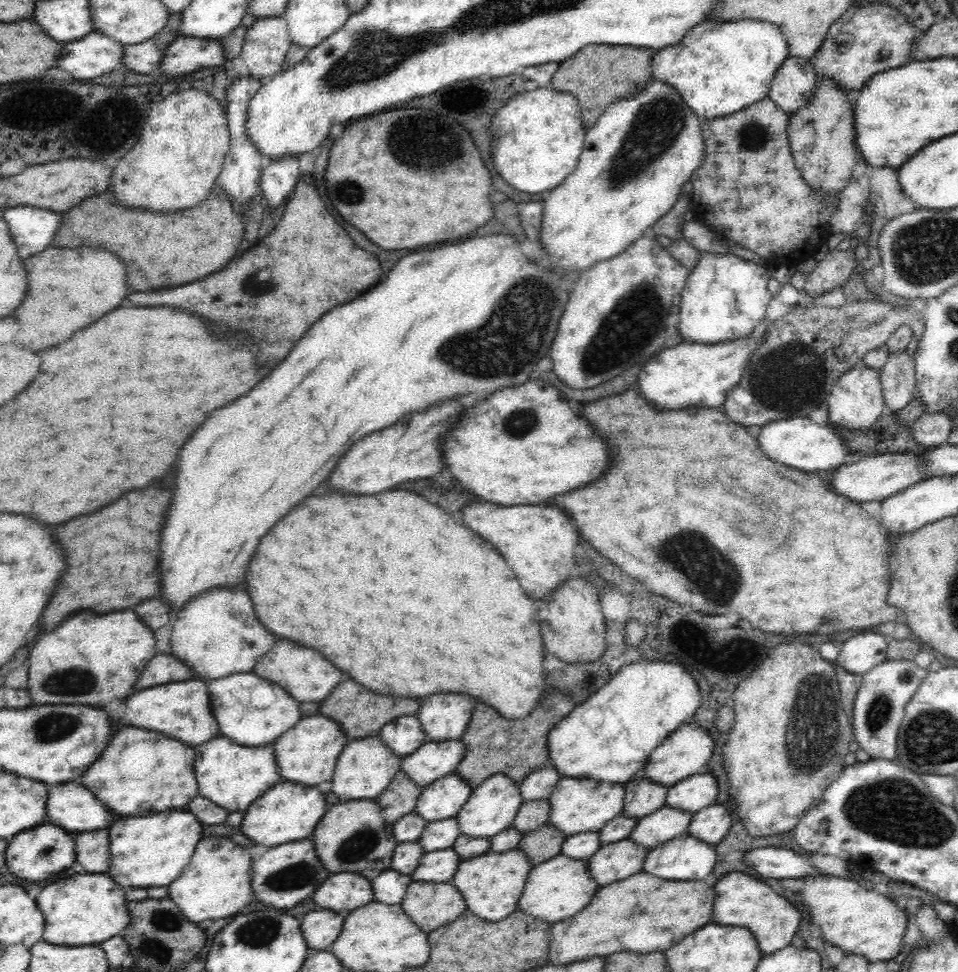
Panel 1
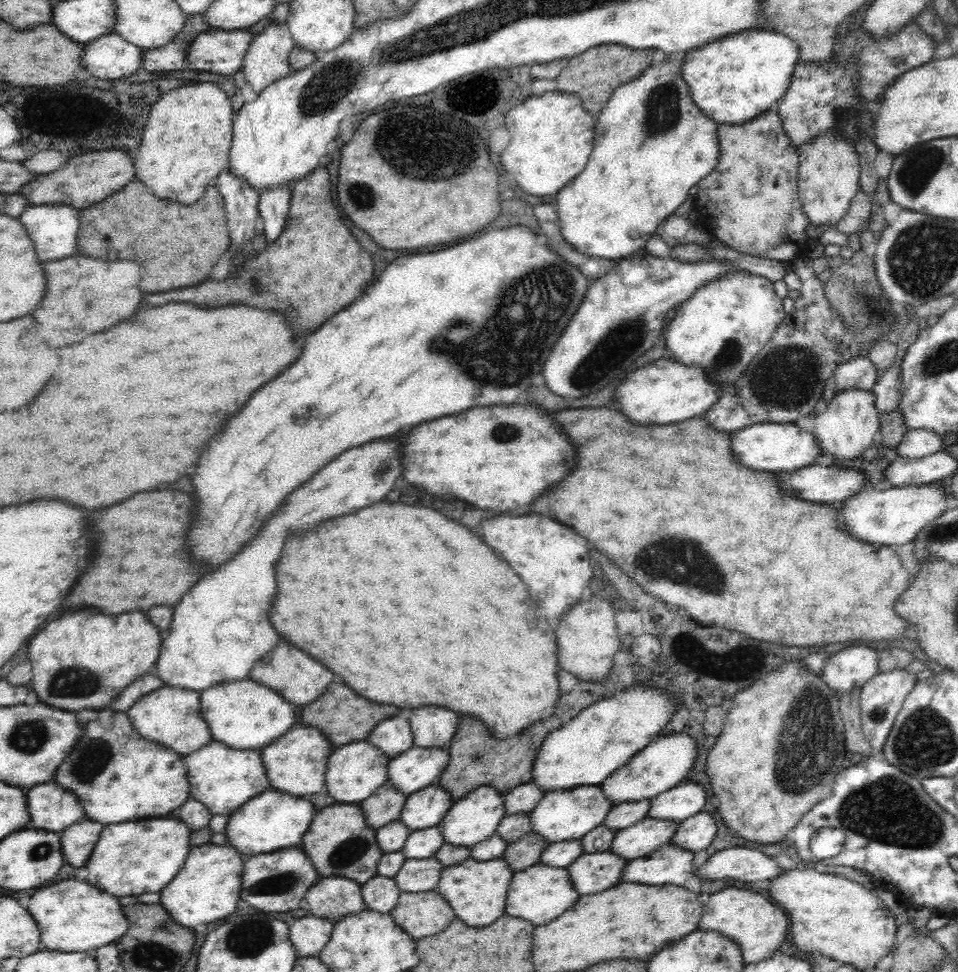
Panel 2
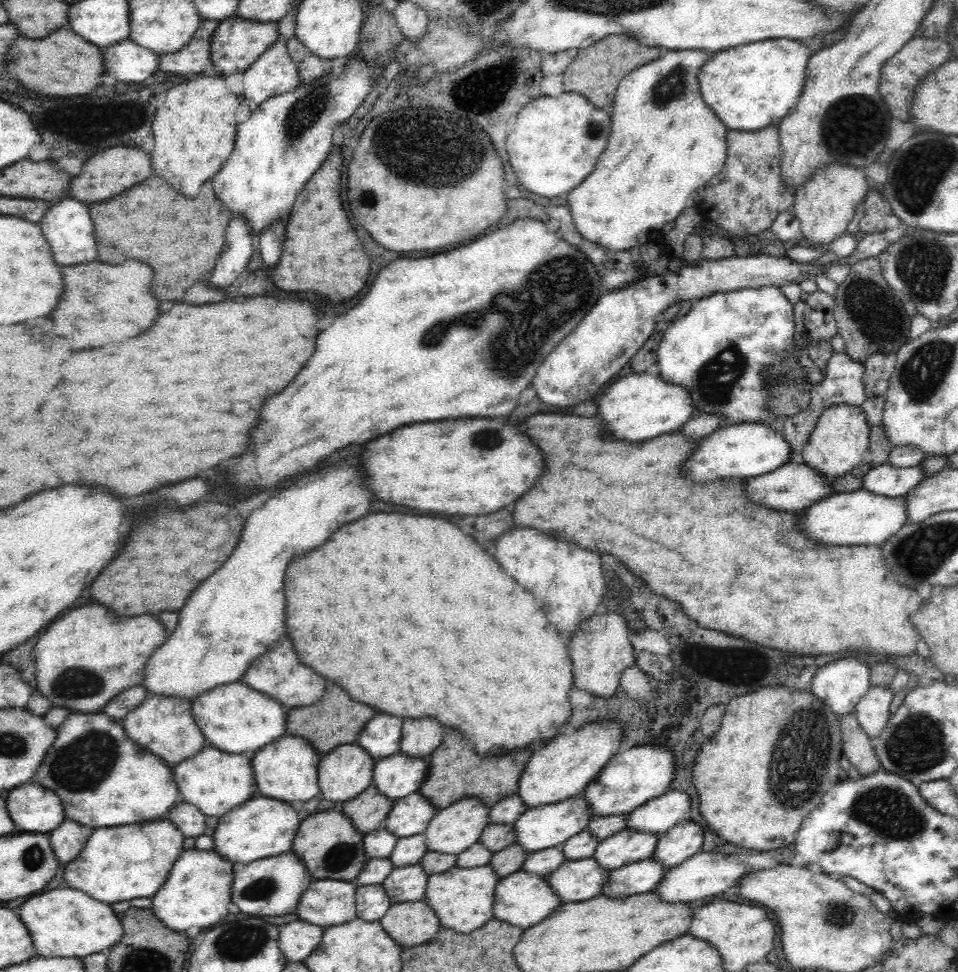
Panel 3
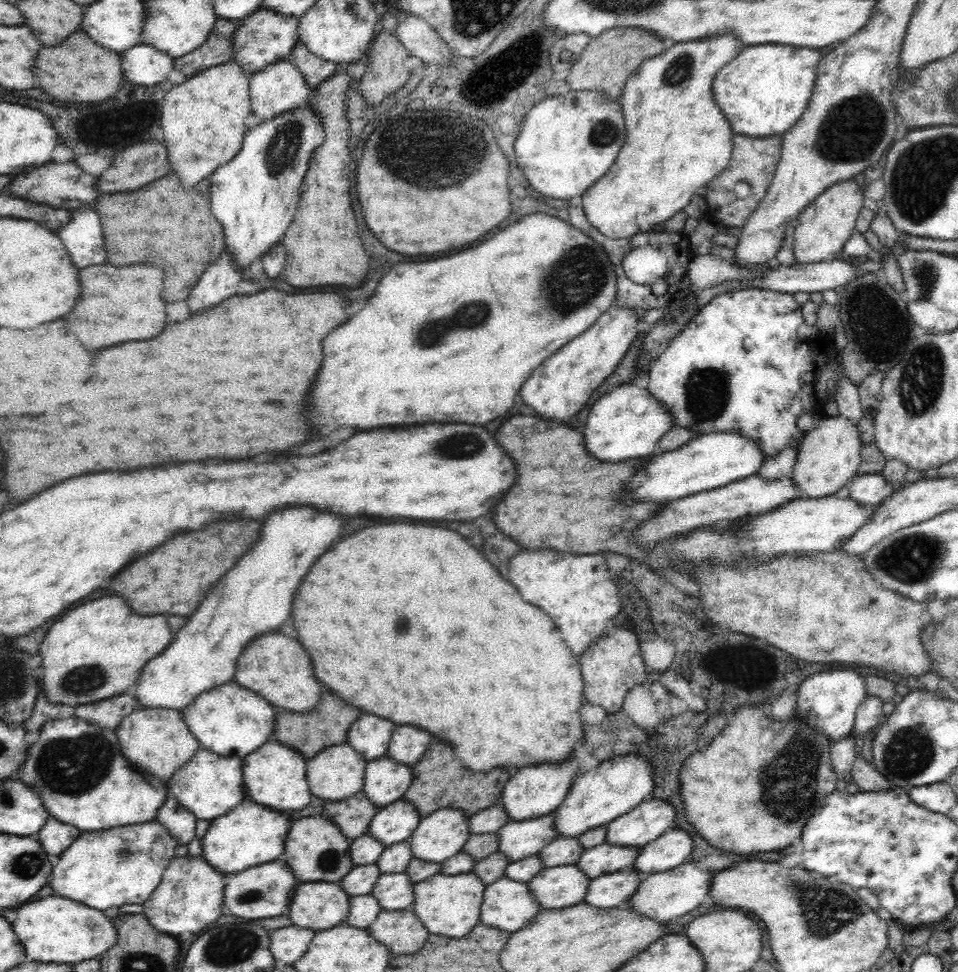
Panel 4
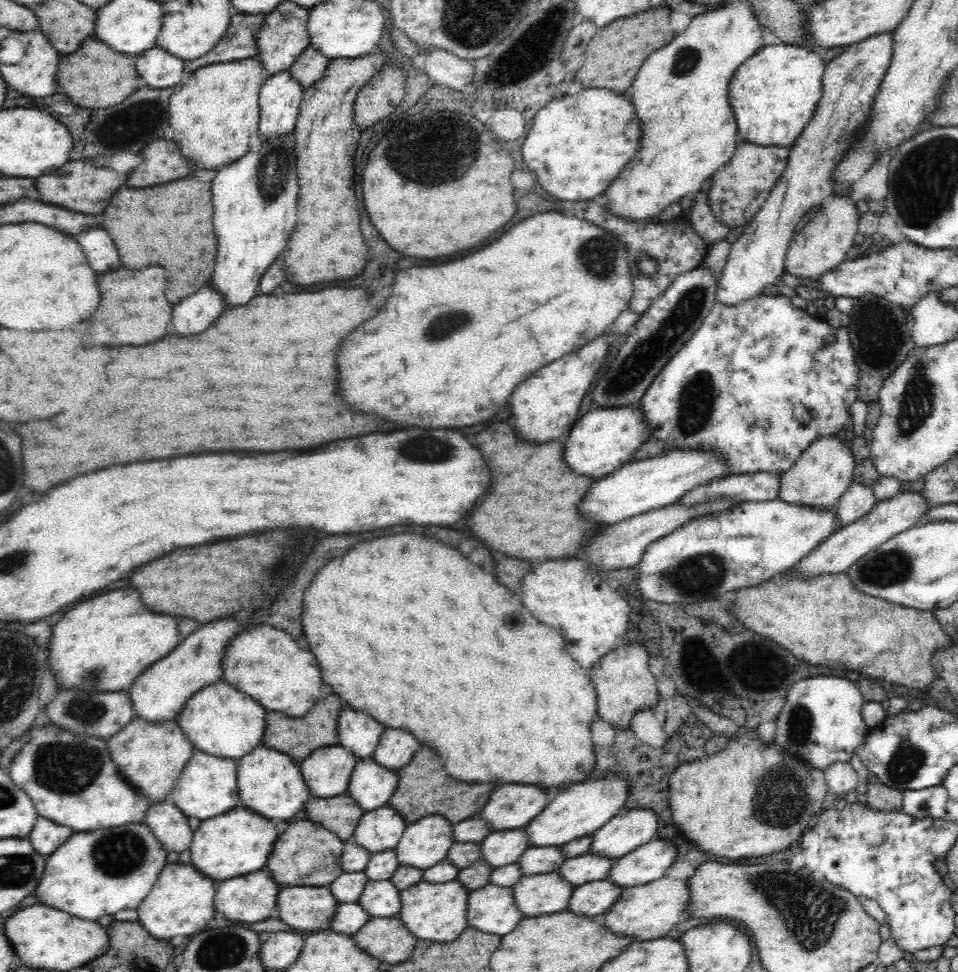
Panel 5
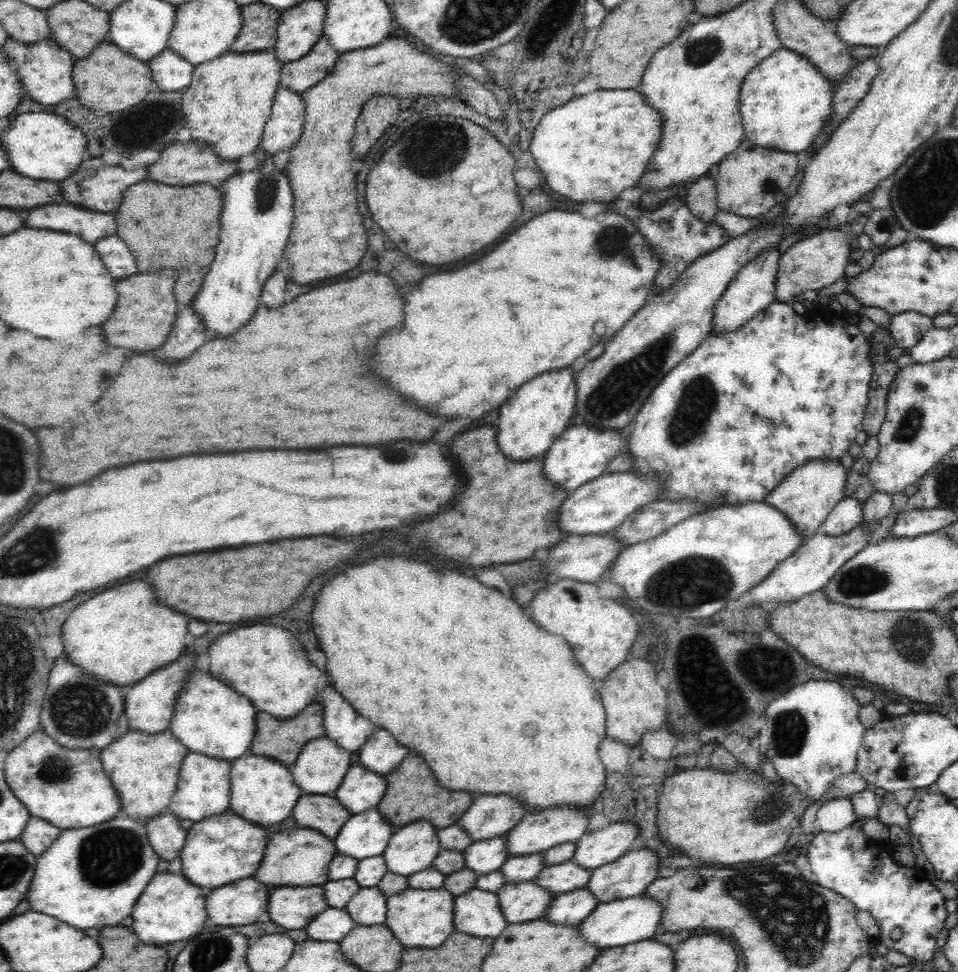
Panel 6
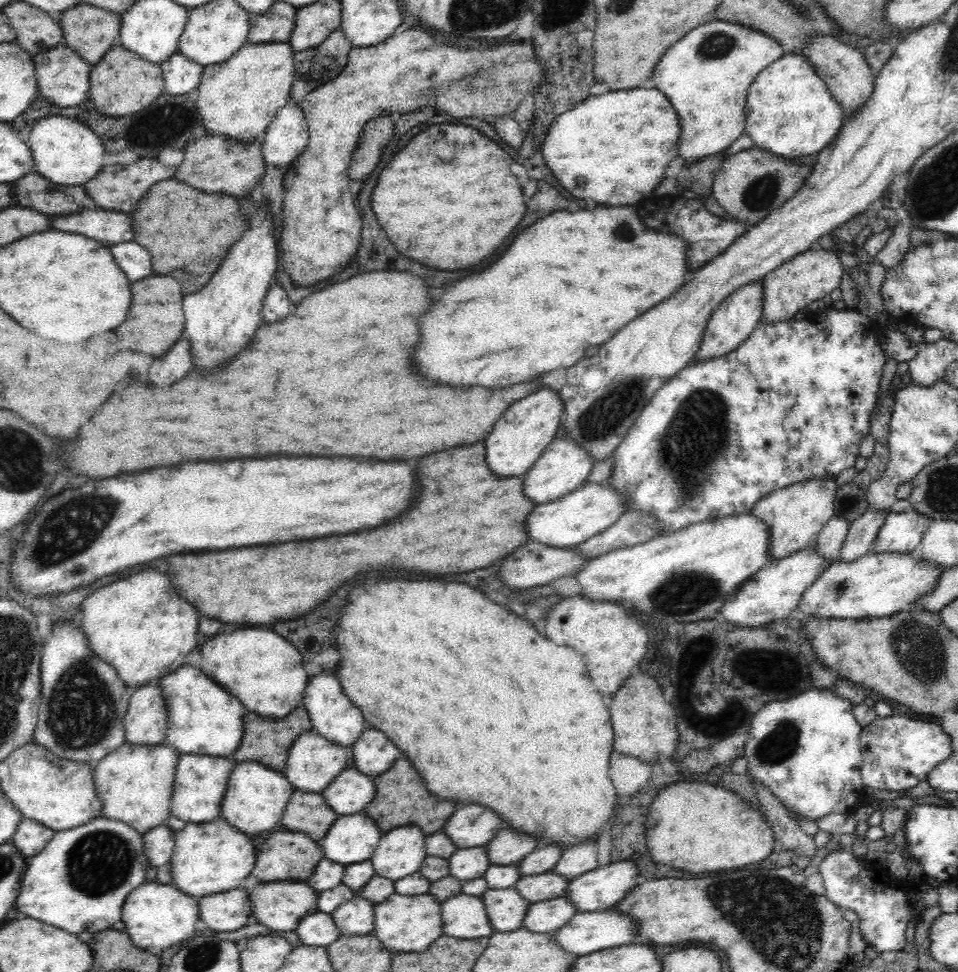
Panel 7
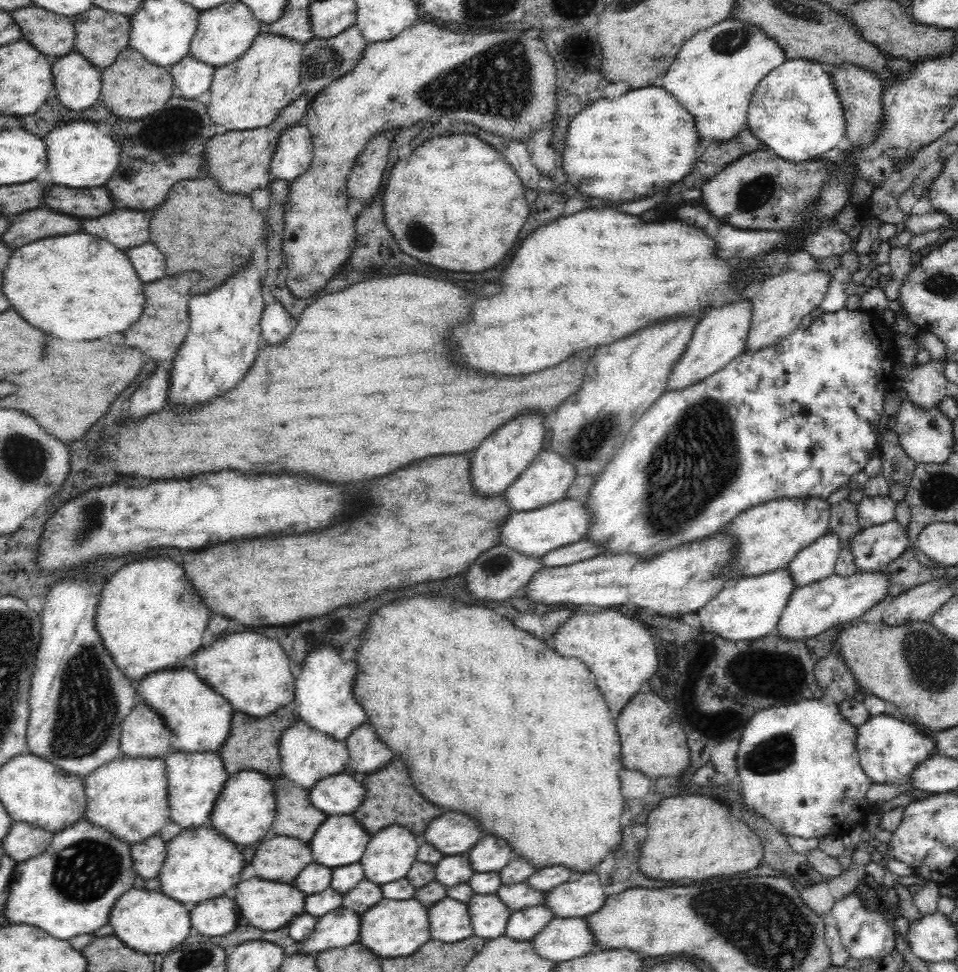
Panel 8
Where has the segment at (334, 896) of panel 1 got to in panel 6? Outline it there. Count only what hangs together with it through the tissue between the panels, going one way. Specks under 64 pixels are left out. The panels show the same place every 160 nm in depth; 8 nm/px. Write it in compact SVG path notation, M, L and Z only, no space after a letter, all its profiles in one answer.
M280 886L268 894L270 920L288 930L304 929L326 907L322 886Z

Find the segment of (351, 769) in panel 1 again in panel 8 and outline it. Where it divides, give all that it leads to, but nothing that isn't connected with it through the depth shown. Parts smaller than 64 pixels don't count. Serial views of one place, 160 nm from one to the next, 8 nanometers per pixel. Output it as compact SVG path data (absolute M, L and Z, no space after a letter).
M296 716L296 720L288 724L288 728L284 728L280 734L281 777L286 777L296 785L309 789L317 780L324 777L349 772L347 768L349 755L345 741L336 741L323 732L315 731L299 716Z

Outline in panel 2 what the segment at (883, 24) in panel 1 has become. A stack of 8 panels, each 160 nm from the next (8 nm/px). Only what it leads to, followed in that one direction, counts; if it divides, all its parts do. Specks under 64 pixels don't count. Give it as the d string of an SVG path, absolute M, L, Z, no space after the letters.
M914 22L907 24L906 27L900 29L899 33L883 41L872 41L870 35L859 28L851 32L846 38L836 40L833 44L833 54L838 56L838 61L850 59L852 63L856 63L861 78L857 90L865 100L876 105L883 99L883 94L887 88L892 86L899 76L913 68L932 62L936 46L935 40Z

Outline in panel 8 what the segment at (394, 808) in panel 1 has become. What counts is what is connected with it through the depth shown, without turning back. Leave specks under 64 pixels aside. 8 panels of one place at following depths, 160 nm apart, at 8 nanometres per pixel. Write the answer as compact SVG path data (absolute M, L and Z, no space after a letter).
M279 776L272 781L275 797L276 818L274 832L278 836L292 836L308 842L312 832L326 820L325 814L317 810L308 798L308 789L296 785L292 780Z

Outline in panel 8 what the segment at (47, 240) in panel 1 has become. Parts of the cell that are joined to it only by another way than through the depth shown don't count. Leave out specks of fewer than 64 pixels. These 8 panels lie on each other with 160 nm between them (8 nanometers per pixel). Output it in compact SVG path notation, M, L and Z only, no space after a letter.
M141 244L124 251L144 284L156 282L167 276L164 272L166 270L166 258L154 244Z

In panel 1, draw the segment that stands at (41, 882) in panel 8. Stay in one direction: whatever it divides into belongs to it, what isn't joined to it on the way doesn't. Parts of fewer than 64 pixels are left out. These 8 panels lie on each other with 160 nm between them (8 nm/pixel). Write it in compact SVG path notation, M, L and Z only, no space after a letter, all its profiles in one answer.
M177 809L138 818L120 818L112 822L110 848L108 848L108 871L120 888L156 888L167 887L177 880L186 869L195 846L200 839L204 825L196 819L194 813L186 809Z

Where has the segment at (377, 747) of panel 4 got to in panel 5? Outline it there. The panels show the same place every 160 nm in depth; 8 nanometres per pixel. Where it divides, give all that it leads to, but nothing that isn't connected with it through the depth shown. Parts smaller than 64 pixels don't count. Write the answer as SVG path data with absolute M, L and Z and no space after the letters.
M345 704L336 716L339 746L346 748L354 757L370 758L378 745L381 732L384 732L384 726L380 726L372 716Z

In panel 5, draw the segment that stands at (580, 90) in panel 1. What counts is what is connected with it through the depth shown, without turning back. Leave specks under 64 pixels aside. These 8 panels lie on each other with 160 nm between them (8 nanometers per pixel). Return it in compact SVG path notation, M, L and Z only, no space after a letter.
M667 3L622 16L606 24L604 28L598 29L596 36L590 40L588 50L586 50L586 60L576 78L586 86L586 88L608 89L615 93L624 93L632 86L639 68L644 65L644 60L654 52L664 48L676 36L670 27L670 14L674 9Z

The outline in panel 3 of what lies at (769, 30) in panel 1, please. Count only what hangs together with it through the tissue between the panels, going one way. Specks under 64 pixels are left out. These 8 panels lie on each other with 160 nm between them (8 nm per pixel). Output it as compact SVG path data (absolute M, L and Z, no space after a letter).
M768 39L714 52L714 58L699 72L699 85L704 102L719 116L729 131L754 132L779 122L796 106L803 94L807 65L812 58L802 41Z

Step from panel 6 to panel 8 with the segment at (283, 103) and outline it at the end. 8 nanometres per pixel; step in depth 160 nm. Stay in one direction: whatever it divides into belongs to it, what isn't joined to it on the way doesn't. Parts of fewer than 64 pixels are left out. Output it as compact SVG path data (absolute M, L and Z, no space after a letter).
M305 124L287 128L277 144L270 171L276 179L291 183L311 167L313 152L313 140Z

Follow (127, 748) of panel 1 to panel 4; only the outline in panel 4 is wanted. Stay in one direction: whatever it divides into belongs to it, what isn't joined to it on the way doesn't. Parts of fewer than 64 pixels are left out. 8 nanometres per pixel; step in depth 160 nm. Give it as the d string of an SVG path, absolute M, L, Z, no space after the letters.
M76 717L48 719L40 728L40 739L27 750L24 763L16 773L21 783L38 794L49 815L81 832L154 821L154 816L166 800L167 785L139 772L122 757L115 731L97 727Z

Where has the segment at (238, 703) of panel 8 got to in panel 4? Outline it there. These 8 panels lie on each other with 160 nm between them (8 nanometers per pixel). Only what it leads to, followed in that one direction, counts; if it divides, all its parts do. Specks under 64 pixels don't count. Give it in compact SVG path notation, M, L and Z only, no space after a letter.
M260 634L256 640L246 644L242 656L236 662L234 680L240 686L260 694L272 706L297 713L314 708L322 694L322 686L314 676L310 656L298 642L286 638L284 634Z

